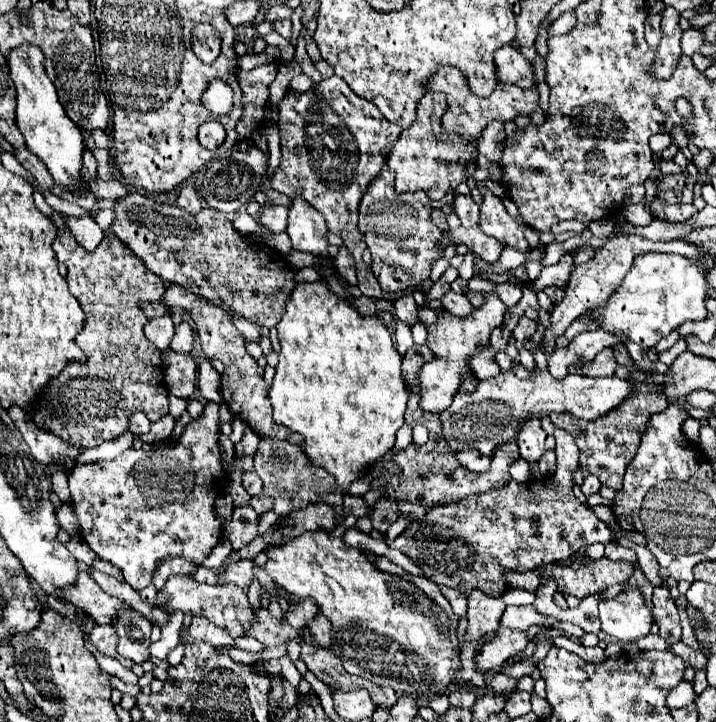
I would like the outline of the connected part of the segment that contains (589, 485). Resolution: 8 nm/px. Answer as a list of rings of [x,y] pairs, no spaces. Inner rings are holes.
[[[586,476],[584,478],[584,482],[582,482],[582,486],[580,486],[580,490],[586,494],[586,496],[590,496],[590,494],[596,494],[598,490],[600,490],[600,480],[596,478],[596,476]]]

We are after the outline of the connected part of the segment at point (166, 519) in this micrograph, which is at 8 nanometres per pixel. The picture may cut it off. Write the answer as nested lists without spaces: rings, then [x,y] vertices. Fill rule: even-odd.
[[[208,402],[198,420],[186,426],[186,432],[178,444],[152,450],[130,448],[114,460],[76,464],[70,474],[72,508],[80,520],[82,536],[88,546],[102,558],[122,570],[124,580],[142,590],[152,582],[152,574],[164,558],[186,558],[188,562],[202,566],[210,550],[222,540],[222,524],[216,518],[214,500],[218,496],[218,474],[226,474],[220,462],[220,414],[218,404]]]

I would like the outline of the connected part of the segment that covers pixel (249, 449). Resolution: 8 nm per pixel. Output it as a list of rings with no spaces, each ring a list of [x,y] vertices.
[[[246,428],[244,436],[240,440],[240,456],[236,456],[236,460],[244,458],[244,456],[252,456],[256,452],[258,442],[260,442],[260,436],[256,436],[256,432],[252,432],[252,428]]]

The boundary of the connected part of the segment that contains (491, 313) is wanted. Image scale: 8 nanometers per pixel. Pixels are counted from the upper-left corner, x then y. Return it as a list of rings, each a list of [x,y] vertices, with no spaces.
[[[486,292],[484,304],[480,304],[480,308],[474,308],[468,316],[454,316],[448,310],[440,310],[436,324],[426,326],[426,346],[434,350],[434,358],[420,370],[420,406],[424,410],[440,414],[452,404],[452,398],[458,392],[464,374],[470,370],[470,354],[476,354],[478,346],[490,340],[492,330],[504,324],[504,314],[506,306],[498,298],[498,294]]]

